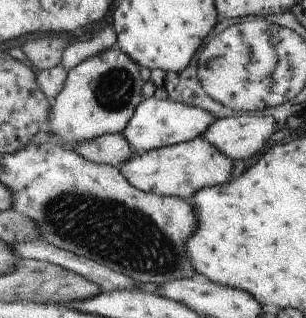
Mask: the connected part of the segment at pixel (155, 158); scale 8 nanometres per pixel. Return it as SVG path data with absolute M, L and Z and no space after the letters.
M200 136L172 146L154 149L144 154L135 154L124 161L119 170L132 187L160 196L192 197L202 187L222 185L232 178L234 163L230 157L220 153L214 145Z

